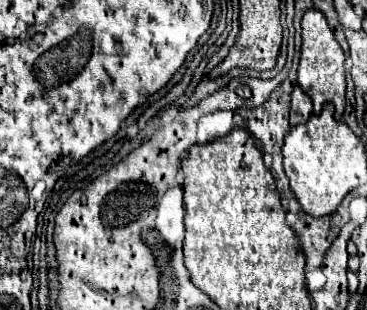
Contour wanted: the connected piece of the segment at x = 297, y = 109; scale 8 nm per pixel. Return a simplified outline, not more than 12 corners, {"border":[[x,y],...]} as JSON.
{"border":[[300,85],[292,91],[290,125],[306,123],[312,99]]}

